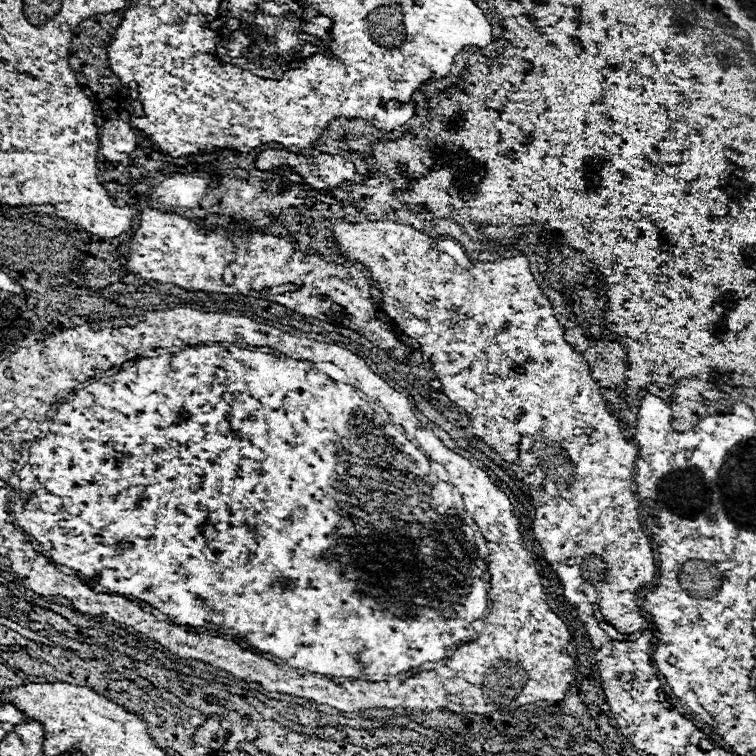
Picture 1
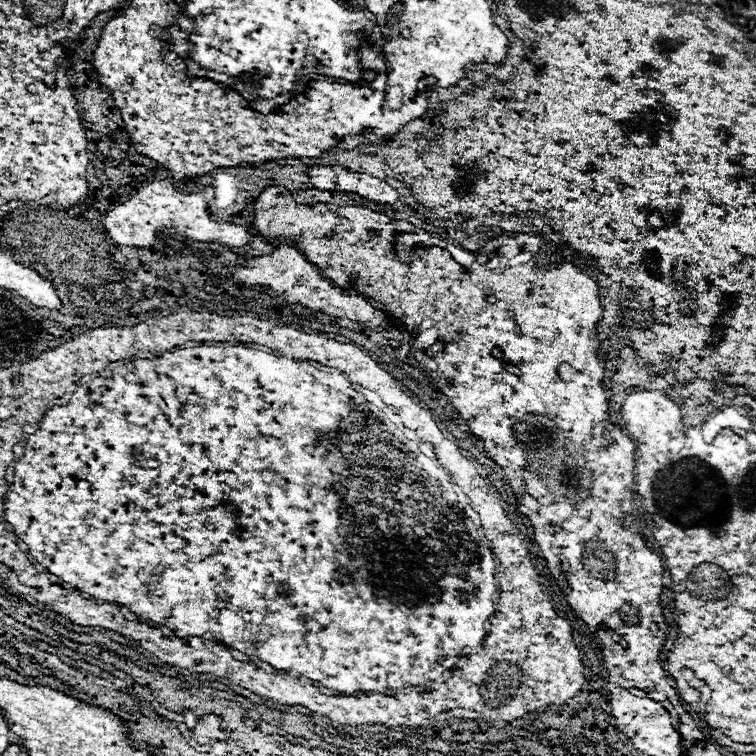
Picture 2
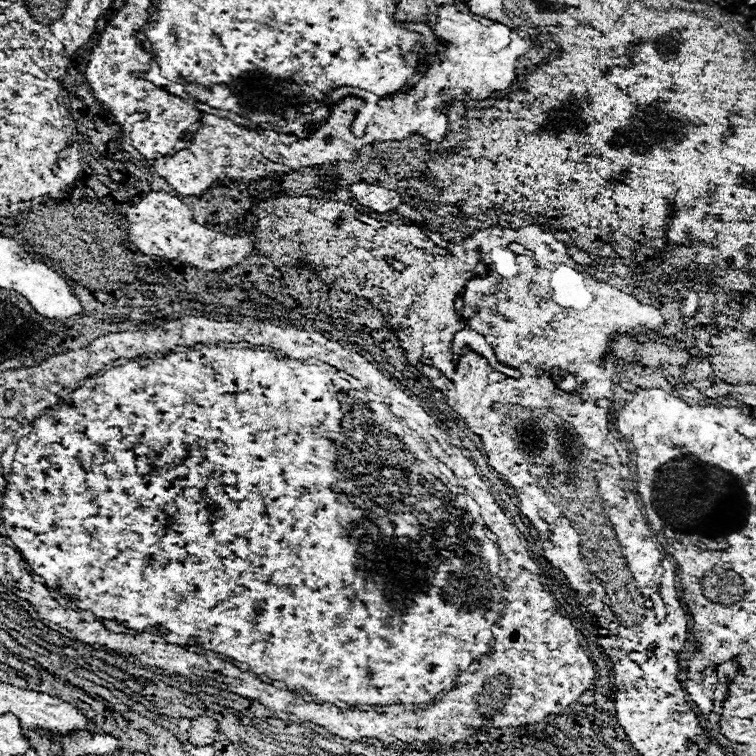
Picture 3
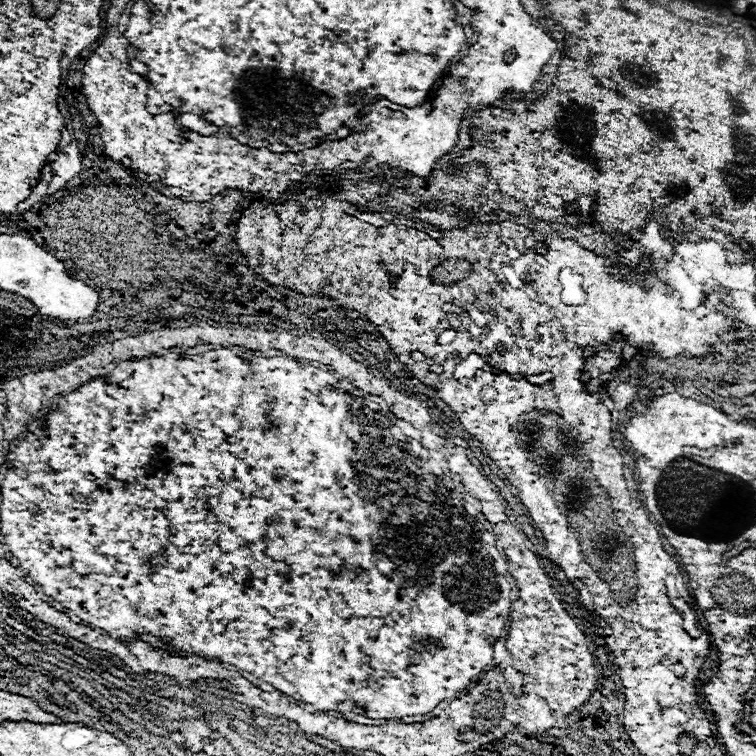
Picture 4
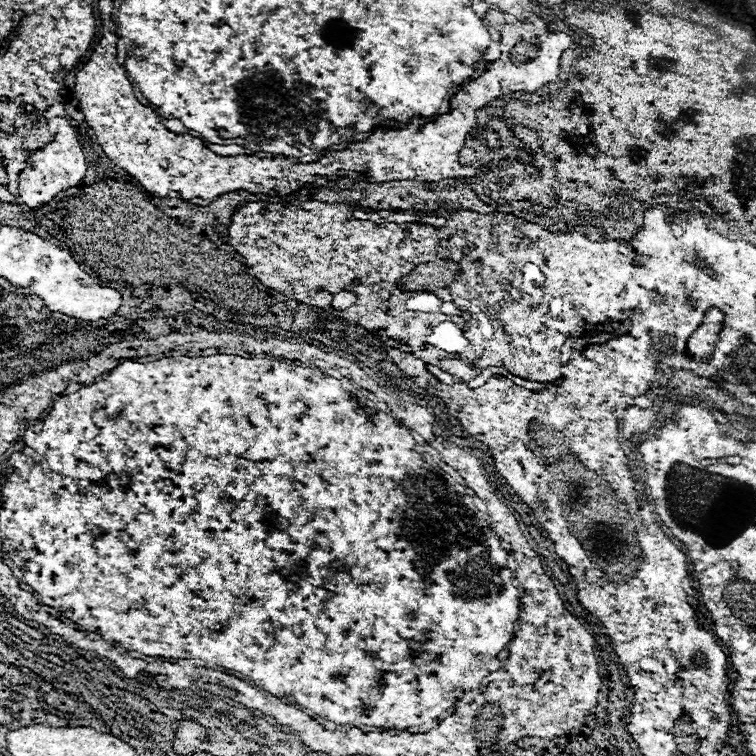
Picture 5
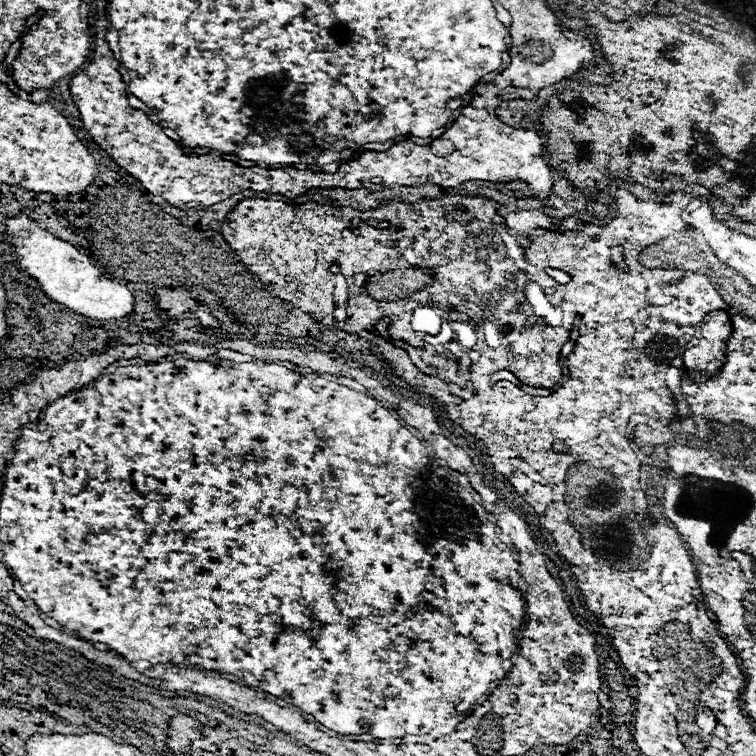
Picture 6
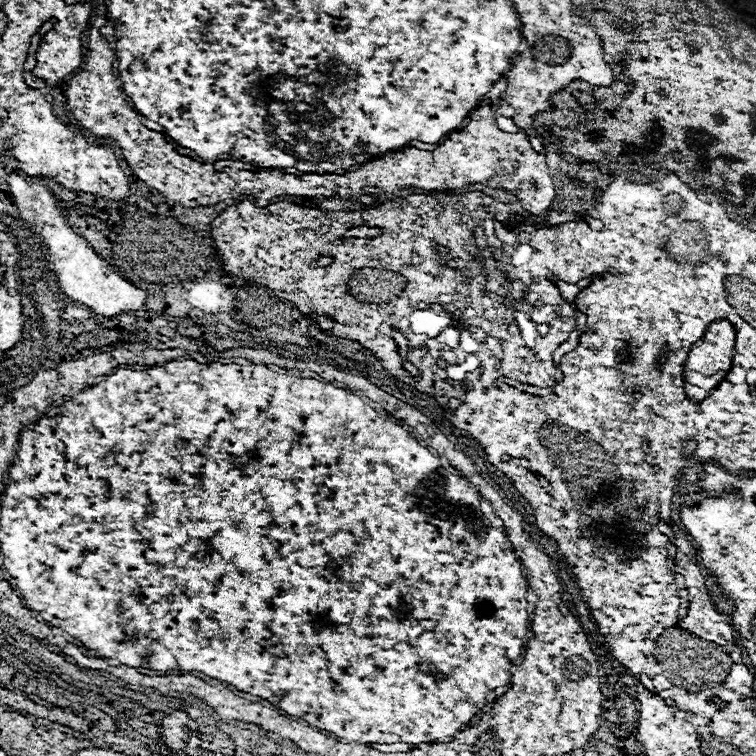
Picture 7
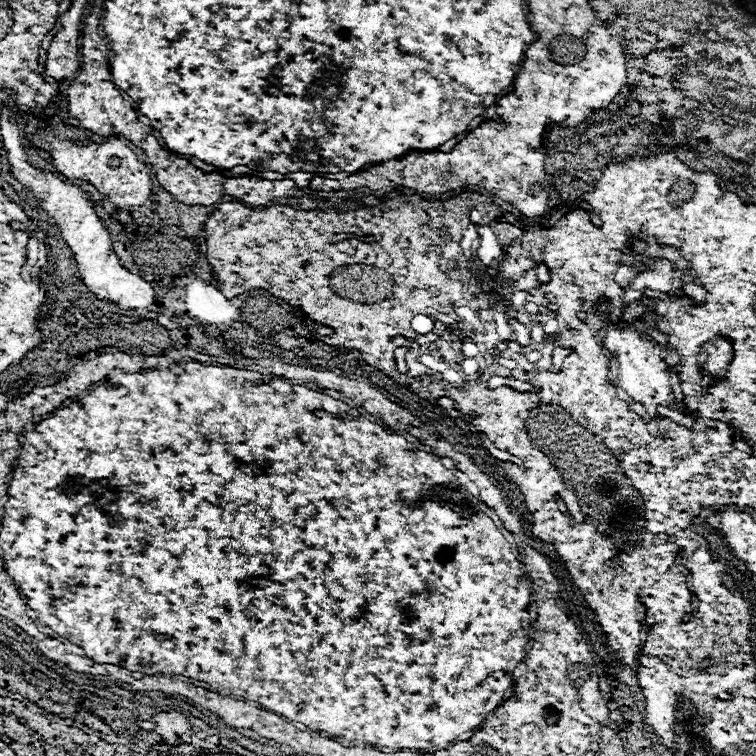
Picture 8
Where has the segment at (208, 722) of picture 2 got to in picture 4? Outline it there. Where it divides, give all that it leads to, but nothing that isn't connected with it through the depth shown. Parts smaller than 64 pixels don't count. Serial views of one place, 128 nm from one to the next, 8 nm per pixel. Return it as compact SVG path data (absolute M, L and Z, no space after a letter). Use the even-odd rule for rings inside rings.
M200 720L188 722L188 724L182 728L182 734L184 734L184 738L186 738L184 746L190 748L193 753L202 752L202 748L212 742L212 740L210 740L212 728L210 728L206 722L200 722Z

